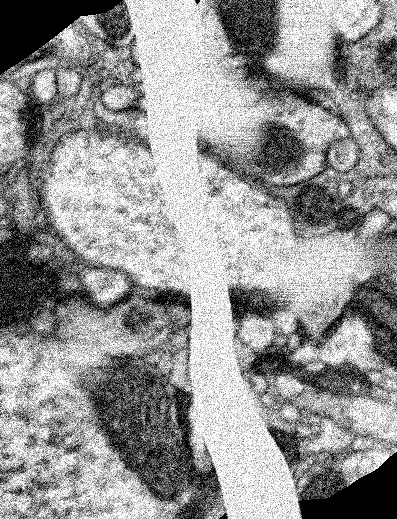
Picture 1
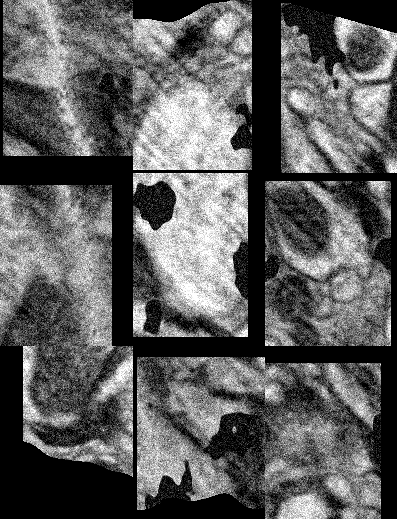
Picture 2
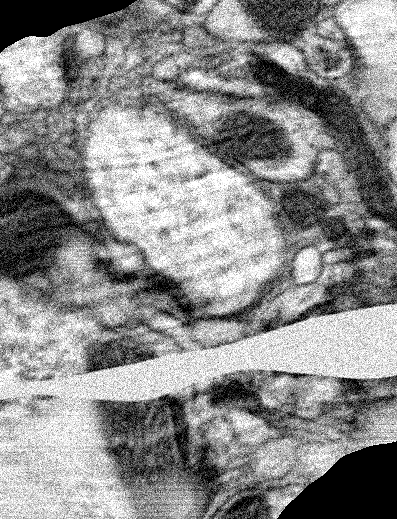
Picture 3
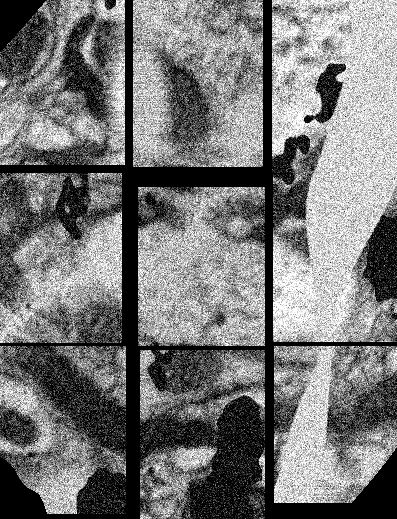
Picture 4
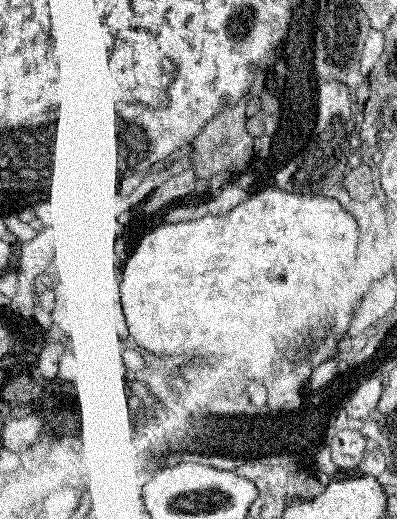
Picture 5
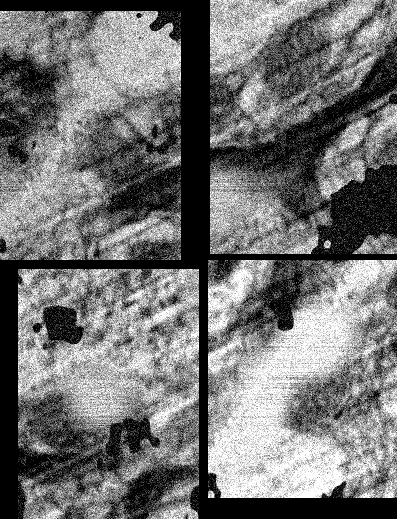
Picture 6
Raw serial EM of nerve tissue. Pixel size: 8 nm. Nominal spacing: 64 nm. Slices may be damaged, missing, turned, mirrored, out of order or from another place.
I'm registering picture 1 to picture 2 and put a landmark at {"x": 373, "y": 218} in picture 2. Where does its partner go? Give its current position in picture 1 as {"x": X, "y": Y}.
{"x": 308, "y": 89}

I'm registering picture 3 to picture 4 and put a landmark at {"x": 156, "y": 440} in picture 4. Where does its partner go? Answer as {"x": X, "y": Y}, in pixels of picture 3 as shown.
{"x": 308, "y": 91}

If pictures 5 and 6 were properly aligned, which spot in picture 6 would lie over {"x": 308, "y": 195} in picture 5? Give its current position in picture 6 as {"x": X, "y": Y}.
{"x": 305, "y": 423}

